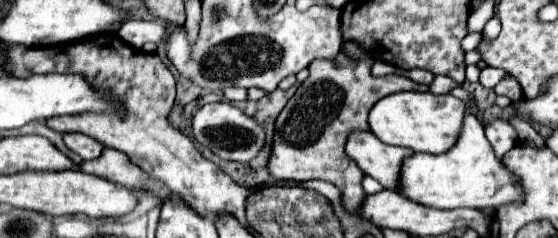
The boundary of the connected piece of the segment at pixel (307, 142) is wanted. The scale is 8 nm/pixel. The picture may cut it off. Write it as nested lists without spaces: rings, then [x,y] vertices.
[[[343,53],[333,61],[317,59],[309,65],[309,77],[297,87],[295,95],[287,101],[279,117],[275,119],[275,135],[271,145],[271,157],[267,161],[267,171],[277,181],[303,183],[309,179],[325,179],[341,191],[341,205],[353,213],[365,197],[357,163],[345,155],[347,133],[353,129],[369,129],[367,115],[369,109],[385,95],[397,91],[428,92],[427,85],[415,83],[401,75],[373,77],[373,61],[347,61]]]

